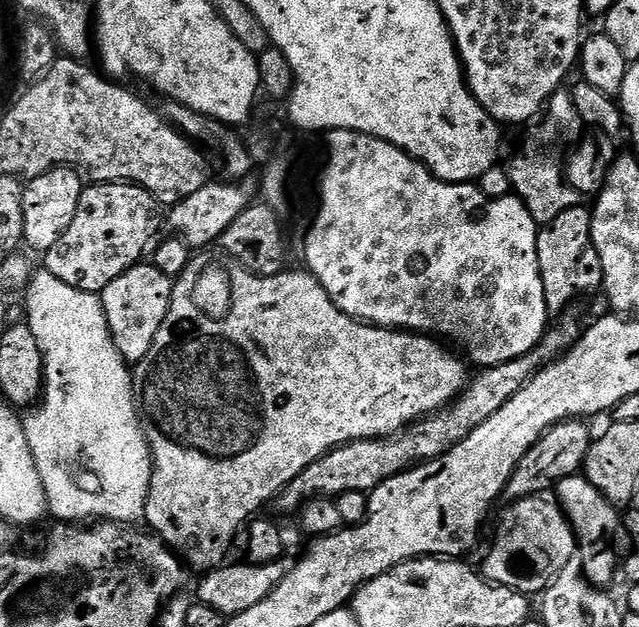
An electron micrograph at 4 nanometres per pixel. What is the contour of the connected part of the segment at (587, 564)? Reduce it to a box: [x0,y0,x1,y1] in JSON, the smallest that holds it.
[553,475,619,587]

